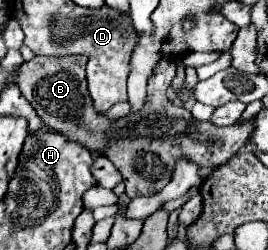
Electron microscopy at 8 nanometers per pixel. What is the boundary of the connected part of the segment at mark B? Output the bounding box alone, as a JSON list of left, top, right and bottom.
[16,56,252,198]

